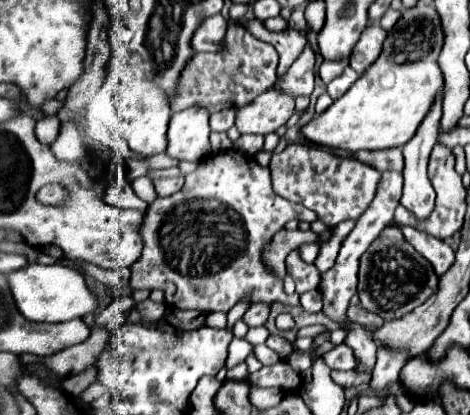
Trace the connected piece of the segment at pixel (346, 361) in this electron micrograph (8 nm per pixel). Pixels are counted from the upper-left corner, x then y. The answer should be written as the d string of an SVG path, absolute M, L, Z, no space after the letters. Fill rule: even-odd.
M348 344L334 346L332 350L328 350L324 354L324 360L330 368L336 368L336 370L354 370L356 368L356 356L352 356L352 348L348 348Z

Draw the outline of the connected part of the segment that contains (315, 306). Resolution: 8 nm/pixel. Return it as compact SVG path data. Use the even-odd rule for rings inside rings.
M308 290L304 294L300 294L300 306L306 312L320 312L322 310L322 296L318 290Z

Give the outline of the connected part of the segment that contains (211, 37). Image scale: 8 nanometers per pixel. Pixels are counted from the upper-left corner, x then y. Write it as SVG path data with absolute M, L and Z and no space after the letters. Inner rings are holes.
M220 14L210 16L210 18L204 20L204 24L200 24L200 28L194 32L194 36L192 36L192 48L194 48L196 52L218 52L226 28L228 28L226 18L222 18Z

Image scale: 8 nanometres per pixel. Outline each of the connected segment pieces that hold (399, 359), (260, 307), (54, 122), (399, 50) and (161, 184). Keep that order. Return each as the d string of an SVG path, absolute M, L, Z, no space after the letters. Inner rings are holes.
M378 346L378 354L376 354L376 366L372 372L372 382L370 386L380 390L384 386L388 386L390 382L394 382L400 376L400 368L404 368L404 364L408 364L412 356L408 356L408 352L396 354L396 352L384 352L384 348Z
M252 304L248 308L248 312L242 316L242 320L248 326L262 326L266 322L266 318L268 318L268 312L270 312L268 304Z
M46 114L36 124L36 136L40 136L40 142L44 144L52 144L58 136L58 130L60 130L60 120L56 118L56 114Z
M418 4L404 10L398 24L388 32L380 58L326 112L304 124L300 134L312 144L342 148L346 152L404 146L430 110L434 96L444 86L438 66L442 42L440 18L430 4ZM392 56L402 56L402 64Z
M178 176L178 178L160 178L160 180L154 180L154 186L156 186L158 196L170 196L170 194L178 192L184 186L184 178L182 176Z

